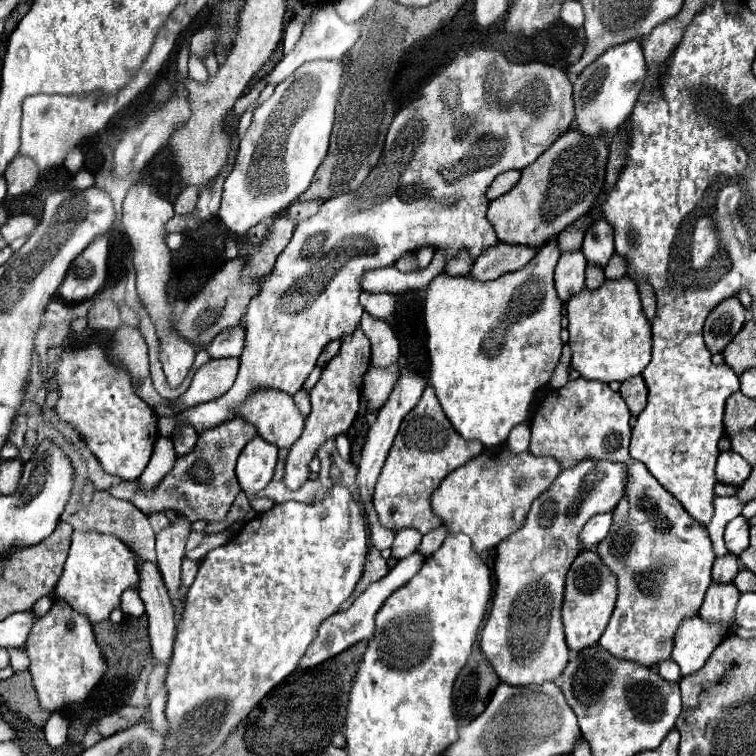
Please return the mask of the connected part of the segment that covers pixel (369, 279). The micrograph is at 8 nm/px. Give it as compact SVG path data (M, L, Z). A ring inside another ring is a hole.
M436 255L432 259L432 263L422 271L402 273L396 267L368 271L362 279L362 287L364 287L364 291L370 291L370 293L382 293L382 291L406 293L406 291L414 291L414 289L424 289L438 275L438 271L444 269L444 265L446 263L442 263L442 259L438 259L438 255Z

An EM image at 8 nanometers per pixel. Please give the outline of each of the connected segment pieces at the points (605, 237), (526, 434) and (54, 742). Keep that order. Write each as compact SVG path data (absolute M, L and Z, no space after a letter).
M598 217L594 225L588 227L582 251L588 263L598 263L600 267L614 255L614 227L604 217Z
M524 423L518 425L518 427L514 427L514 431L510 433L506 445L508 445L508 449L510 449L512 453L516 453L516 455L528 451L528 445L530 445L530 427L524 425Z
M52 713L44 725L44 733L46 733L46 741L50 747L62 747L66 743L68 719L62 717L60 713Z

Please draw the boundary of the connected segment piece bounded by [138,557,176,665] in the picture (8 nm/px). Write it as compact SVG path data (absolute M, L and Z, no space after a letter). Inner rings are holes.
M138 557L138 565L140 565L138 571L142 571L140 599L146 605L146 615L150 623L152 657L156 663L168 665L172 659L172 647L176 639L174 605L170 603L170 595L158 573L158 567L142 557Z

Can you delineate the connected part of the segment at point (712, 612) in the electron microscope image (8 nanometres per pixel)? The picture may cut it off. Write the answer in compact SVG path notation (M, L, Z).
M712 583L706 591L700 617L706 621L734 621L740 591L734 583Z

